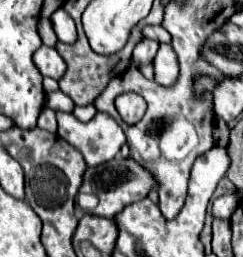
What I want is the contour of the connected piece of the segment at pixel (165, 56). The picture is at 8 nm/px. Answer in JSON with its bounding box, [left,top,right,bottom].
[152,43,180,87]

